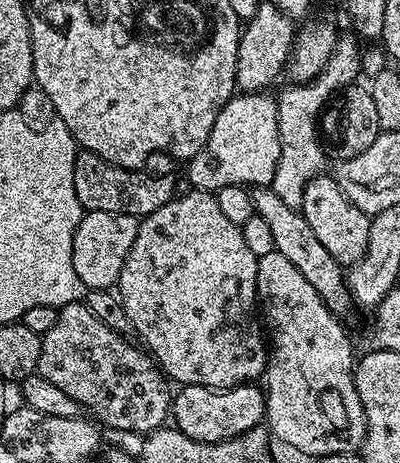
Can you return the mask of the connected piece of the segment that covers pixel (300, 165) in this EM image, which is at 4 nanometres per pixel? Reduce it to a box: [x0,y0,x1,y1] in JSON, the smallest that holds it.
[271,32,362,210]

